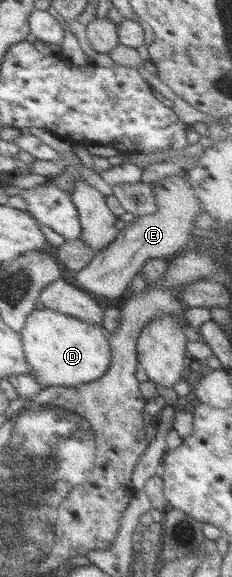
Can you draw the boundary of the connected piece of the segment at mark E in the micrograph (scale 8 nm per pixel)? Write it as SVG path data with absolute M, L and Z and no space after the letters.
M185 173L167 176L151 183L157 206L155 213L131 220L125 228L118 230L117 237L107 247L95 252L94 256L75 272L73 283L79 289L91 295L115 299L122 295L122 291L130 285L131 279L148 259L169 260L185 249L189 243L190 231L195 227L194 217L201 215L201 211L197 198L183 175Z

